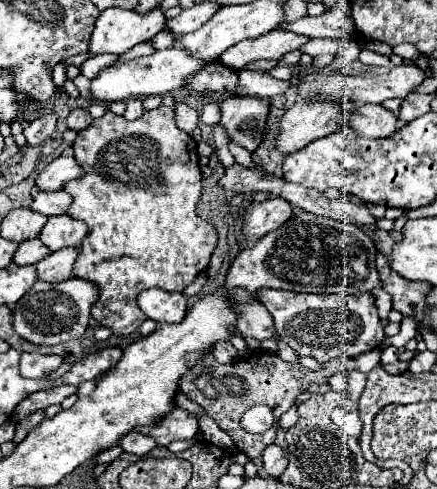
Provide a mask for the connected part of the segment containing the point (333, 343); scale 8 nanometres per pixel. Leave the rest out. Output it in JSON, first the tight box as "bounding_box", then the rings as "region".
{"bounding_box":[259,290,383,362],"region":[[[263,290],[259,292],[261,304],[275,320],[275,330],[299,356],[311,356],[317,362],[327,362],[337,356],[355,358],[363,352],[377,348],[383,340],[383,326],[379,322],[375,298],[369,292],[361,294],[299,294],[287,290]]]}

